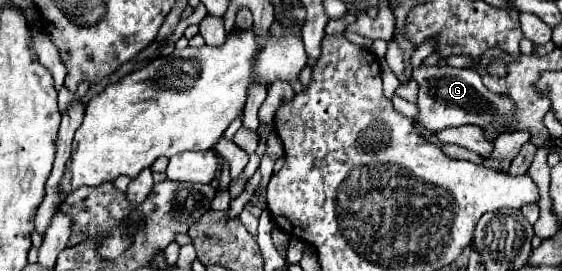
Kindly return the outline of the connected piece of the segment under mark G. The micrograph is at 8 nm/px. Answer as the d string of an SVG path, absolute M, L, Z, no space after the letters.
M417 65L413 69L413 79L419 85L417 107L419 113L415 121L427 131L439 131L453 125L479 125L489 123L509 123L515 115L515 103L509 97L499 97L485 89L481 75L473 69L453 69L449 65Z

